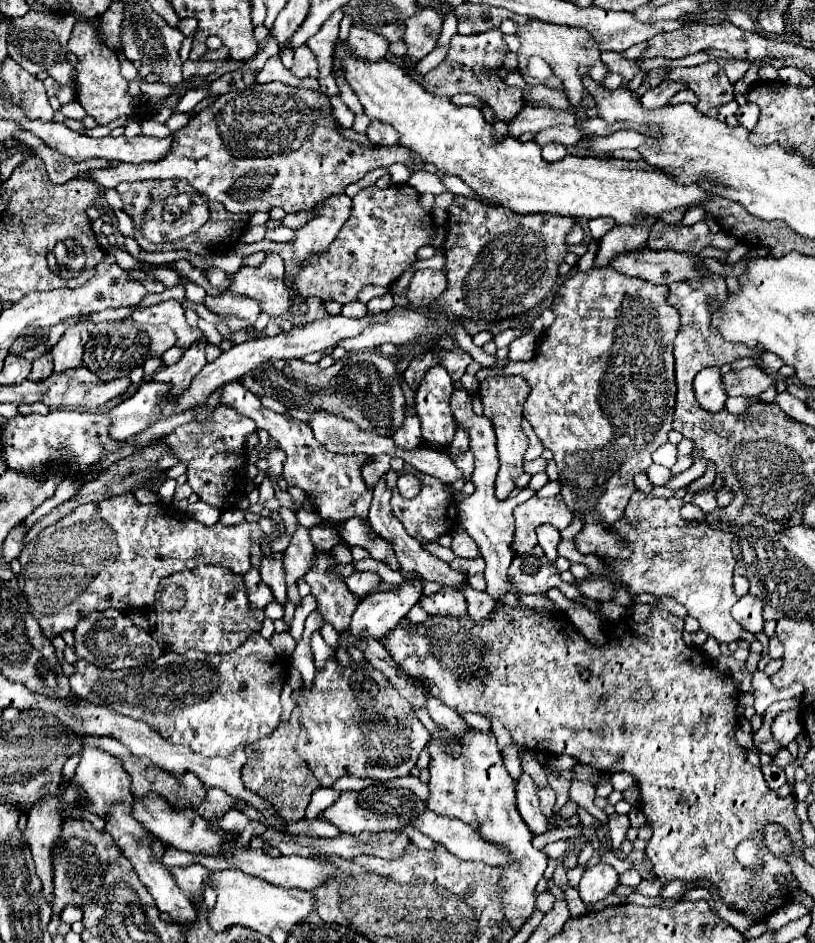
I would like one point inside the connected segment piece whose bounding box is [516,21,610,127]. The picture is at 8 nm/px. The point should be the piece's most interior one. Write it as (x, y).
(571, 53)

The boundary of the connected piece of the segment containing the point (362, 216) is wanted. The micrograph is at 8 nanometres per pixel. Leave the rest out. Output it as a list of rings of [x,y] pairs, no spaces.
[[[390,185],[386,189],[380,187],[364,187],[352,197],[352,215],[336,235],[332,247],[328,247],[326,255],[316,259],[312,267],[306,267],[296,277],[296,289],[304,297],[318,297],[322,301],[338,301],[342,305],[358,301],[358,293],[366,285],[380,285],[390,287],[414,261],[416,251],[424,245],[430,245],[432,235],[418,227],[418,223],[426,221],[430,213],[426,213],[418,201],[418,193],[410,185]]]

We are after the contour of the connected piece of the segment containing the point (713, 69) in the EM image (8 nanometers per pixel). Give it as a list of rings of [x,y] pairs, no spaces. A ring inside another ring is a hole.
[[[708,61],[704,65],[696,65],[696,67],[666,67],[664,69],[664,77],[662,81],[684,81],[696,95],[699,102],[696,105],[697,110],[708,117],[718,117],[718,108],[728,101],[734,99],[734,85],[730,83],[730,79],[724,73],[724,67],[718,61]]]

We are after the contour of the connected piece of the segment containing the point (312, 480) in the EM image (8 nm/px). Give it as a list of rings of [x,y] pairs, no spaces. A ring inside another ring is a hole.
[[[230,381],[224,383],[220,387],[220,405],[232,407],[234,411],[238,411],[240,415],[246,415],[250,419],[254,419],[258,429],[266,429],[270,439],[274,439],[278,443],[278,447],[286,453],[286,461],[284,461],[284,479],[288,481],[288,485],[298,485],[304,491],[310,491],[316,495],[316,509],[320,513],[320,517],[326,521],[318,527],[310,529],[310,539],[314,543],[316,549],[320,551],[330,551],[330,547],[334,547],[340,539],[338,535],[338,523],[358,515],[358,517],[368,517],[368,507],[372,501],[372,491],[366,487],[364,479],[362,479],[362,465],[366,463],[366,455],[336,455],[326,451],[312,435],[312,429],[290,417],[290,413],[274,413],[266,407],[262,407],[260,399],[248,391],[242,383]]]

